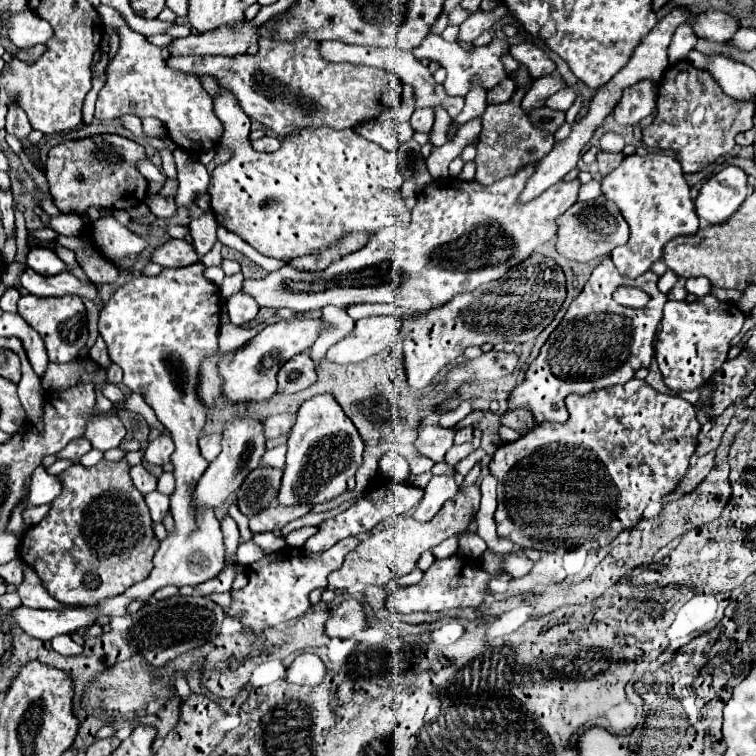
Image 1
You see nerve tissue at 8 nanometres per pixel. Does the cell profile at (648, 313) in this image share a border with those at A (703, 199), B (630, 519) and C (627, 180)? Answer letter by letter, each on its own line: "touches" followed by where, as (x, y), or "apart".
A: apart
B: touches (601, 388)
C: touches (621, 272)

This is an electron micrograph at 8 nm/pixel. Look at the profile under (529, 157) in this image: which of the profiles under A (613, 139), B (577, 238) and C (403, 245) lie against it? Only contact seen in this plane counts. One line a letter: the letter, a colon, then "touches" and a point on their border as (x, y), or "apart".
A: apart
B: apart
C: touches (501, 179)

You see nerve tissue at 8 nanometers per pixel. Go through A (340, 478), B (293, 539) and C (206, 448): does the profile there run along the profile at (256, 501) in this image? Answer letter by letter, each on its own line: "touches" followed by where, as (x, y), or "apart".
A: touches (278, 486)
B: apart
C: apart

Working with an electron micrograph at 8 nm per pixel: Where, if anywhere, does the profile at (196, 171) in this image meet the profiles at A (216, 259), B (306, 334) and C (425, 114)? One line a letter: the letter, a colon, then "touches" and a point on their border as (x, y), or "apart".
A: apart
B: apart
C: apart

